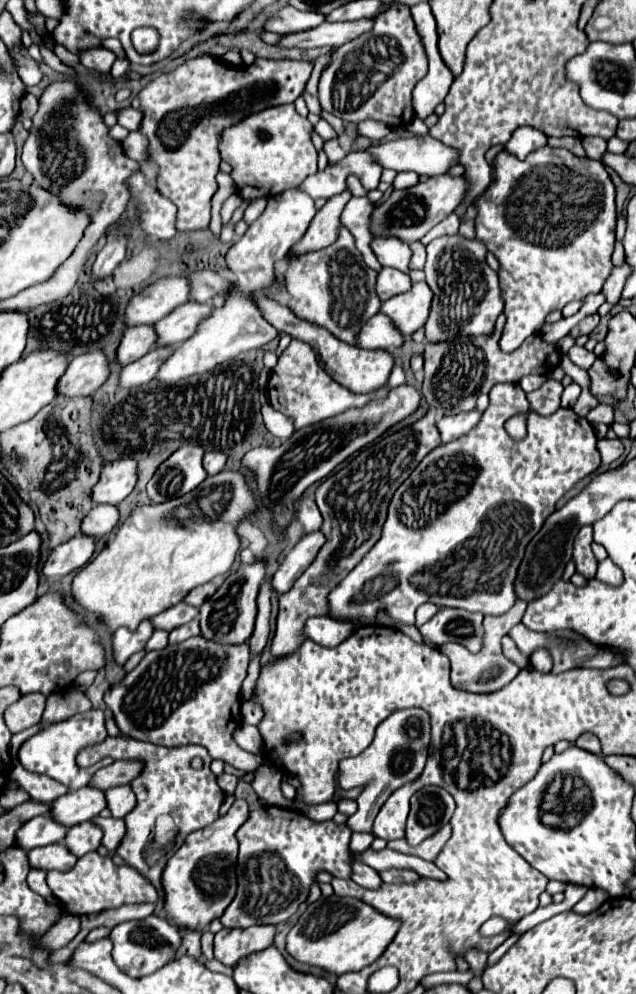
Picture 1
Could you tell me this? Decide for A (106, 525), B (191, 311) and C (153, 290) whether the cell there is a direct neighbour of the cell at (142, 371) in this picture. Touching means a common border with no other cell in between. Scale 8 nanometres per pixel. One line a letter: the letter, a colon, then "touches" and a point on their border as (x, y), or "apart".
A: apart
B: touches (163, 347)
C: apart

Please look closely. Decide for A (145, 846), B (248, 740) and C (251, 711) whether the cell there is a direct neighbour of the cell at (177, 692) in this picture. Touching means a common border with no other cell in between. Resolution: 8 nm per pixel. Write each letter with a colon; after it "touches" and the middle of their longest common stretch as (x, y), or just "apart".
A: touches (168, 746)
B: touches (239, 745)
C: touches (240, 712)

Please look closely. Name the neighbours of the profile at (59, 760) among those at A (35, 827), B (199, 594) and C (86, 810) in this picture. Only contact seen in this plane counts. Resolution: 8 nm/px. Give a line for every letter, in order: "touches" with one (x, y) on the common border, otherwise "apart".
A: apart
B: apart
C: touches (79, 788)

